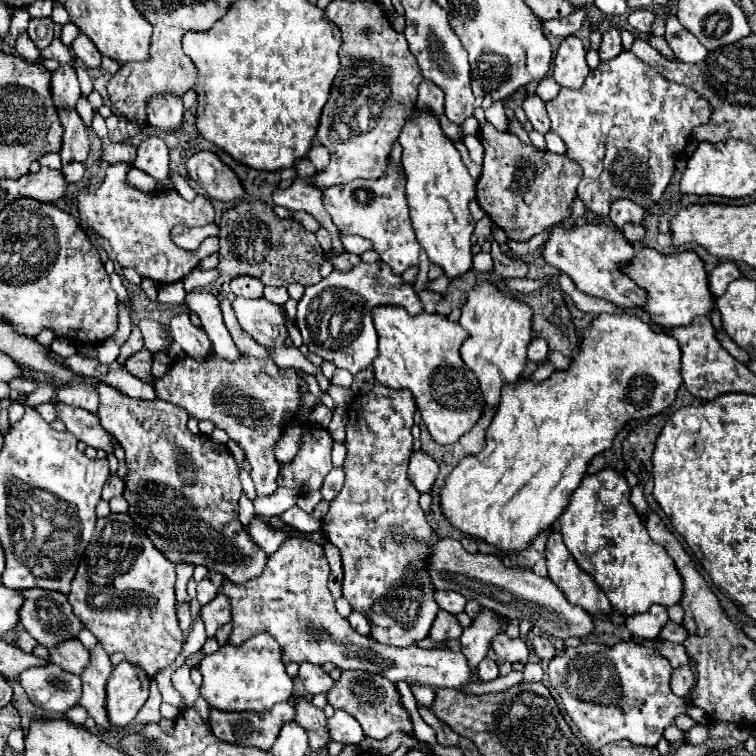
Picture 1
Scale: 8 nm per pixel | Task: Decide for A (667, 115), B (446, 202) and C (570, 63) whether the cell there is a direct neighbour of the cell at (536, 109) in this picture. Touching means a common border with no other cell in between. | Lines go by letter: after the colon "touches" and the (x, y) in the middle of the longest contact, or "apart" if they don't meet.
A: touches (548, 116)
B: apart
C: apart

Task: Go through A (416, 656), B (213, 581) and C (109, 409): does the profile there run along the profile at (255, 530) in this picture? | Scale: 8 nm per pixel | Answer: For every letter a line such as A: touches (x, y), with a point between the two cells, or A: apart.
A: touches (278, 548)
B: apart
C: touches (256, 544)

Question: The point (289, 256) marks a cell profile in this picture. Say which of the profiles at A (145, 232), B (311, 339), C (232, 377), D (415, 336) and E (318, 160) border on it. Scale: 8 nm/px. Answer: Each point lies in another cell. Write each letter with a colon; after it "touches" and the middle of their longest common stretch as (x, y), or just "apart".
A: touches (218, 244)
B: touches (313, 284)
C: apart
D: apart
E: apart

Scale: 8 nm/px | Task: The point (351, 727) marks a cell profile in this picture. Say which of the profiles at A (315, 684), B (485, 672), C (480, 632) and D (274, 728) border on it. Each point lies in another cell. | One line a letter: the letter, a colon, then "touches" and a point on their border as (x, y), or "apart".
A: apart
B: apart
C: apart
D: apart

